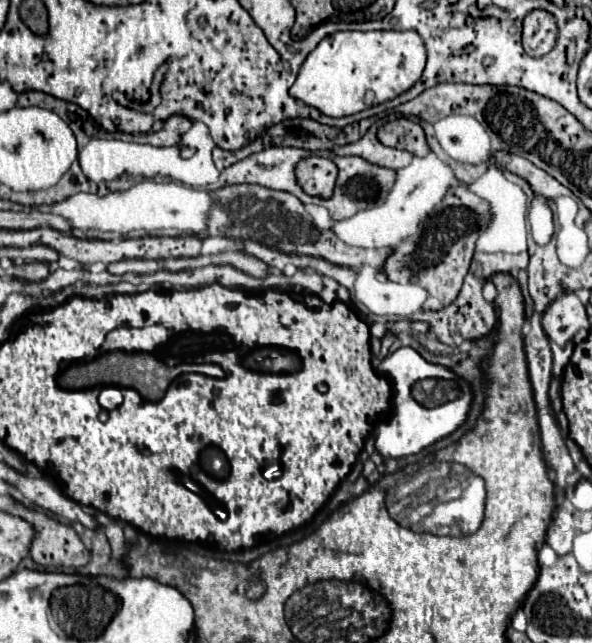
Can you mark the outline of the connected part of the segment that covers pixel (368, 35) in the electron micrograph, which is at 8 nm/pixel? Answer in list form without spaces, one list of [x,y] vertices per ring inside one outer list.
[[[413,30],[337,32],[323,38],[303,62],[289,96],[303,100],[325,116],[349,116],[407,92],[425,68],[425,44]]]

